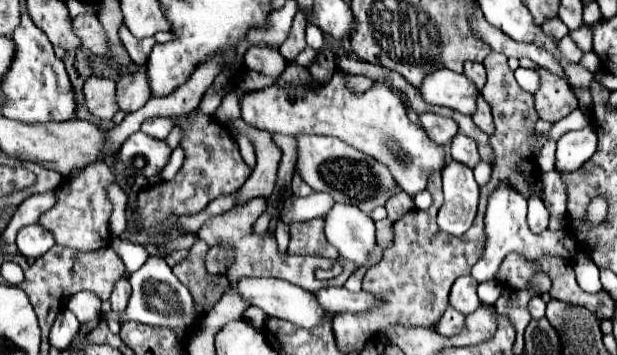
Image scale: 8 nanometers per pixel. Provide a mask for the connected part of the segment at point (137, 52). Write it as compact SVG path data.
M121 26L121 28L119 28L119 40L123 42L125 50L129 52L131 60L133 60L135 64L147 62L147 58L149 58L149 54L151 54L151 48L153 48L153 44L155 44L155 38L143 38L143 40L139 40L139 38L131 36L129 30L127 30L127 26Z

